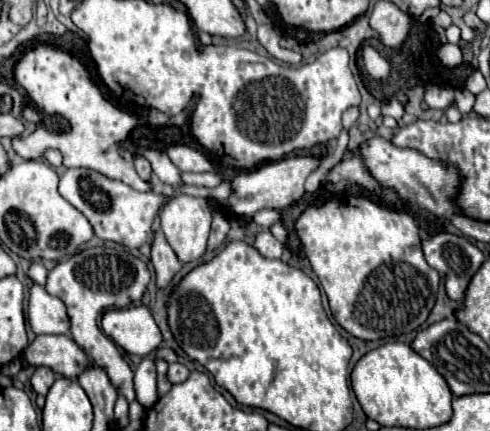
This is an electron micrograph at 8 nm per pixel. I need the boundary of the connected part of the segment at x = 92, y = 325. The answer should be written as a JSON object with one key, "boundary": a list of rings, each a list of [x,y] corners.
{"boundary":[[[98,246],[98,248],[86,248],[74,254],[72,258],[58,262],[48,272],[48,280],[44,284],[48,294],[58,296],[66,304],[68,316],[72,320],[72,330],[70,330],[72,338],[78,342],[78,346],[82,346],[90,354],[96,366],[100,366],[108,374],[110,382],[118,388],[118,392],[128,402],[136,400],[134,382],[132,382],[134,372],[126,362],[126,358],[120,354],[118,346],[102,332],[100,316],[108,308],[128,308],[140,302],[148,282],[150,282],[150,272],[140,258],[128,254],[126,250],[112,250],[112,248]]]}

